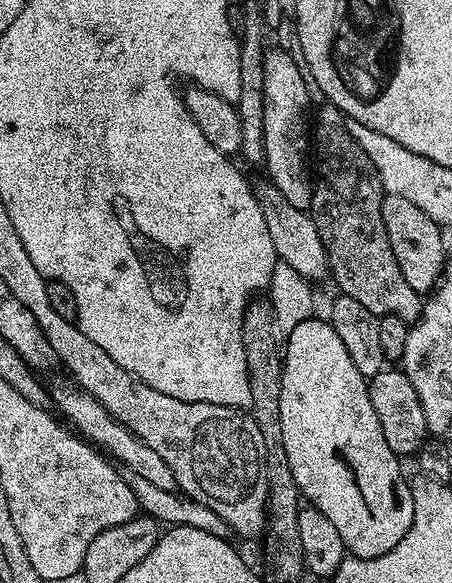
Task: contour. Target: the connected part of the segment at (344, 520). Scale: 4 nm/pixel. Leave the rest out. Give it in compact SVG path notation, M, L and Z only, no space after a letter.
M316 316L298 323L293 330L286 333L286 340L282 345L282 360L284 363L282 400L278 402L278 408L282 411L282 443L286 446L286 459L290 459L290 471L294 471L294 483L300 488L301 498L318 511L322 511L322 515L326 515L330 523L334 523L338 535L342 535L345 550L351 556L374 559L378 555L386 555L386 551L394 551L394 547L398 547L398 542L402 540L402 535L406 535L406 531L410 531L412 526L414 495L409 478L407 476L404 478L404 473L400 470L401 458L386 445L382 427L379 426L378 415L374 415L374 407L370 404L368 381L358 371L358 367L354 367L354 359L350 359L346 346L342 344L342 339L338 339L338 331L334 331L331 320L320 320Z

